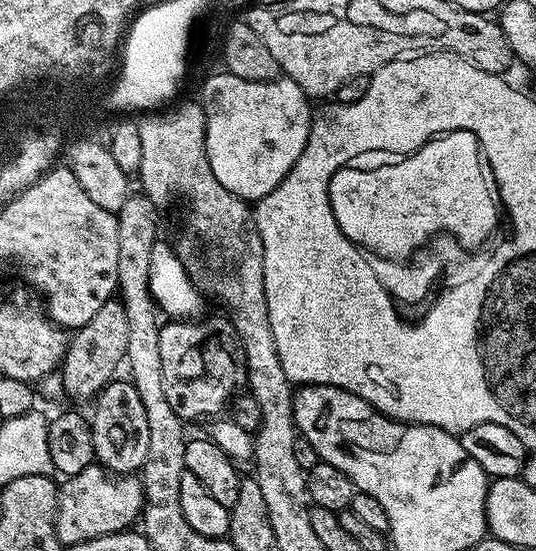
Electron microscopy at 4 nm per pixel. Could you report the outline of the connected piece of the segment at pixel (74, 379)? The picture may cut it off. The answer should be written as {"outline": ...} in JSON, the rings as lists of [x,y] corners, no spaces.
{"outline":[[[114,298],[99,306],[99,311],[82,328],[69,336],[69,347],[59,369],[64,395],[73,400],[89,400],[101,392],[122,371],[127,354],[127,314],[120,299]]]}

